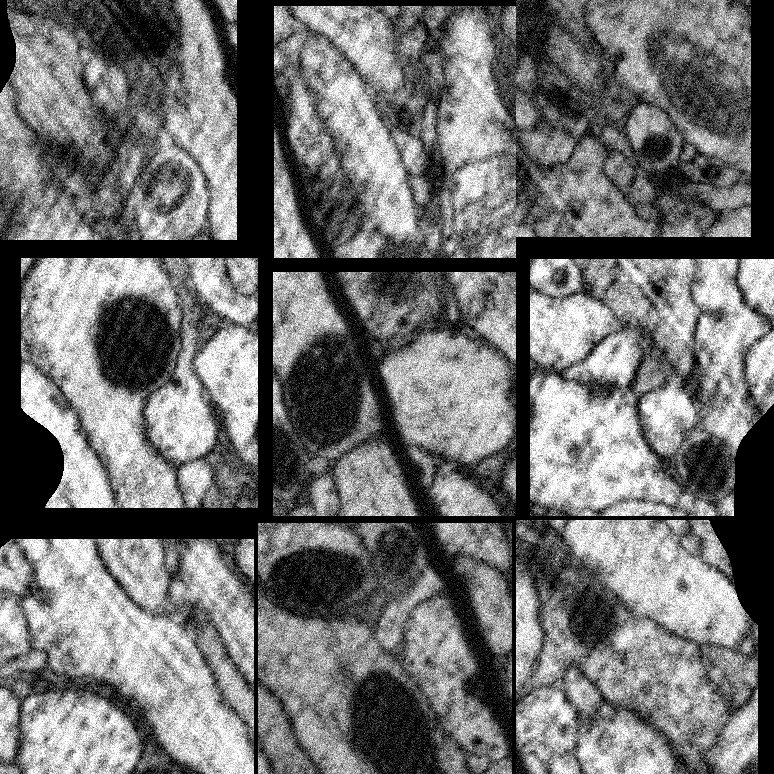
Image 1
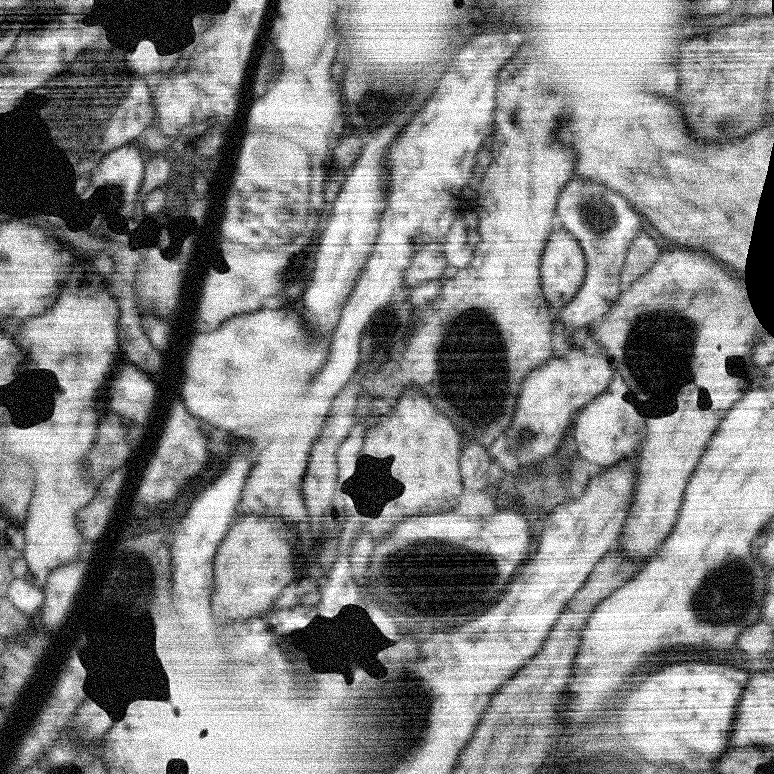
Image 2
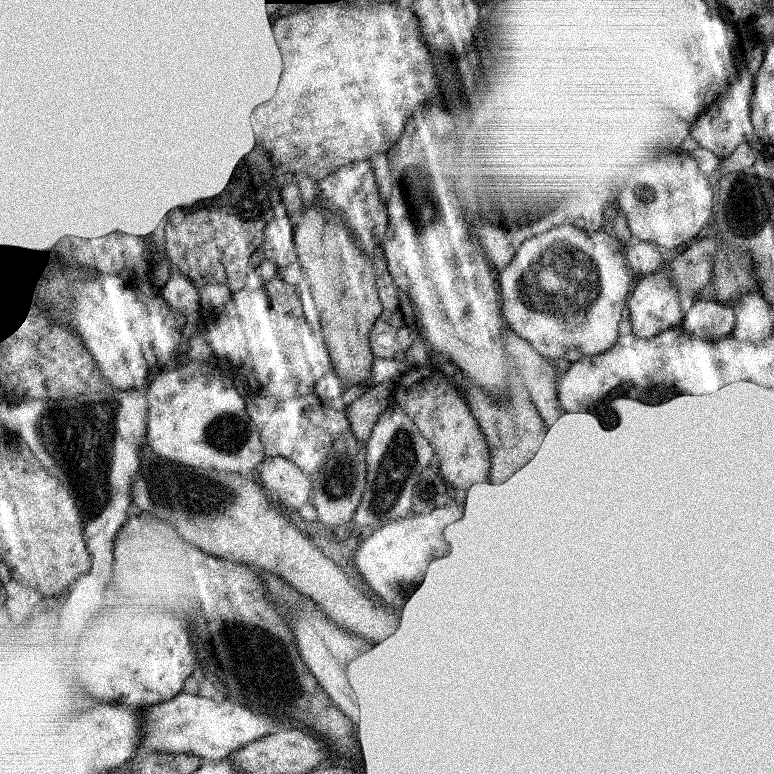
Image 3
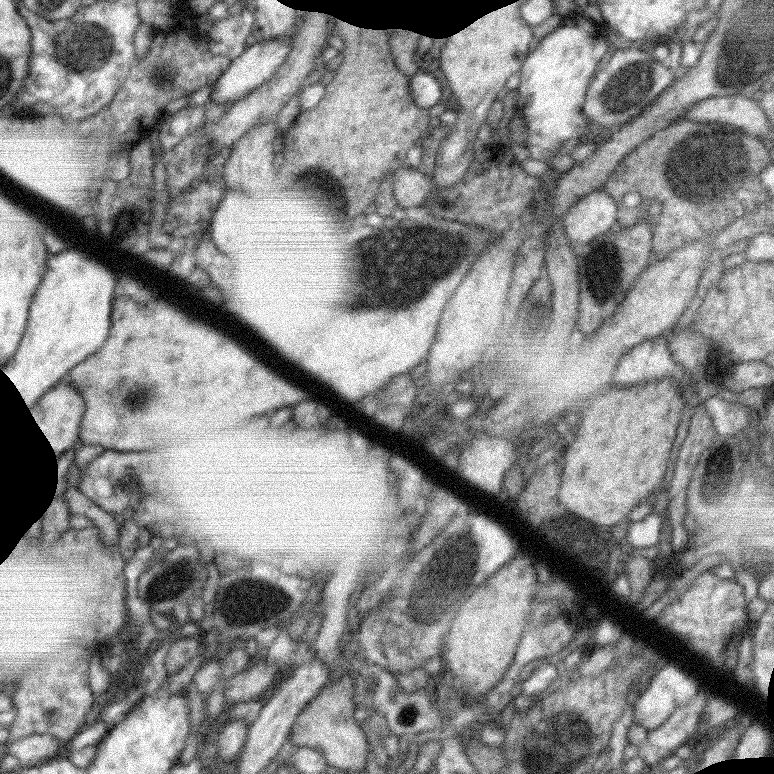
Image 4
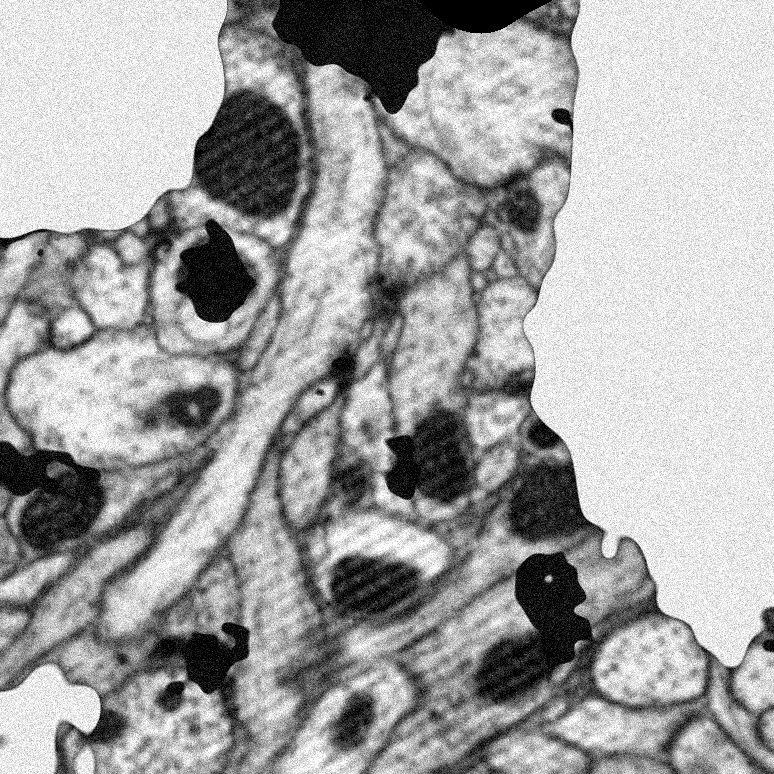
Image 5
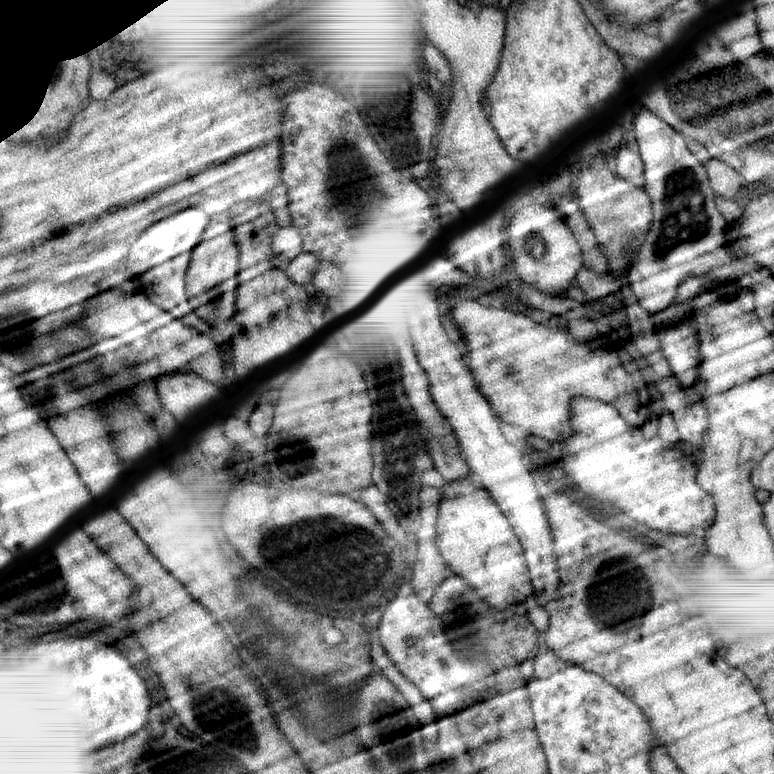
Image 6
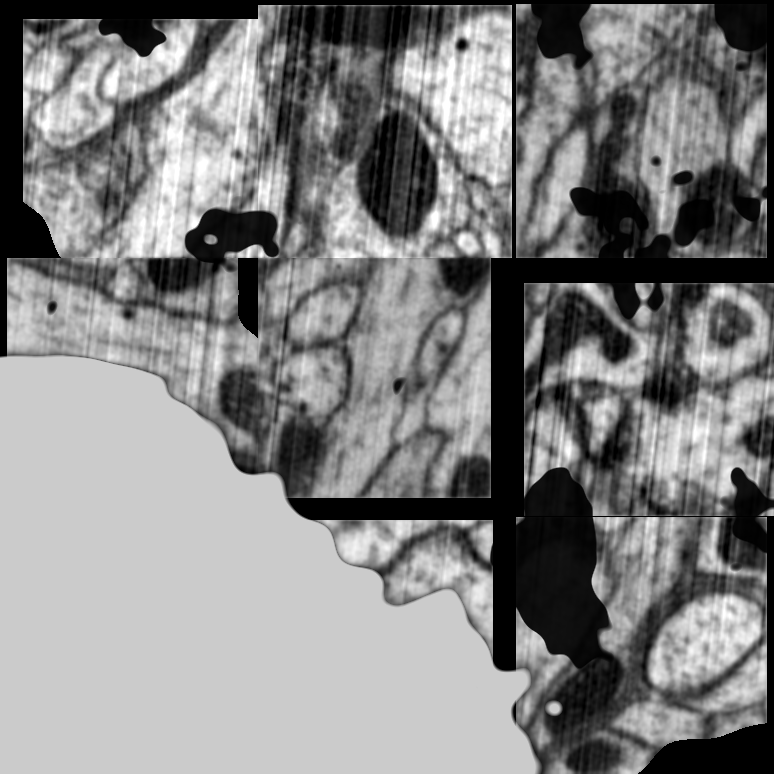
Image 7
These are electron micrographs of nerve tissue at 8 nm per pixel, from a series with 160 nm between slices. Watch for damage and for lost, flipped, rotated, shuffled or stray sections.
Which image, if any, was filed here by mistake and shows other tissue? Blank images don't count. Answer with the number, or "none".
4

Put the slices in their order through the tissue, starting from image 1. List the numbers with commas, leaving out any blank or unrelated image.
1, 2, 6, 7, 5, 3

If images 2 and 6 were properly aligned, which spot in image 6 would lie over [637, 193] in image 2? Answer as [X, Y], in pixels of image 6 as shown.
[140, 213]

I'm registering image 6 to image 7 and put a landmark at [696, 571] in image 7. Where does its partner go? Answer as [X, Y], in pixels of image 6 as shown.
[88, 600]

